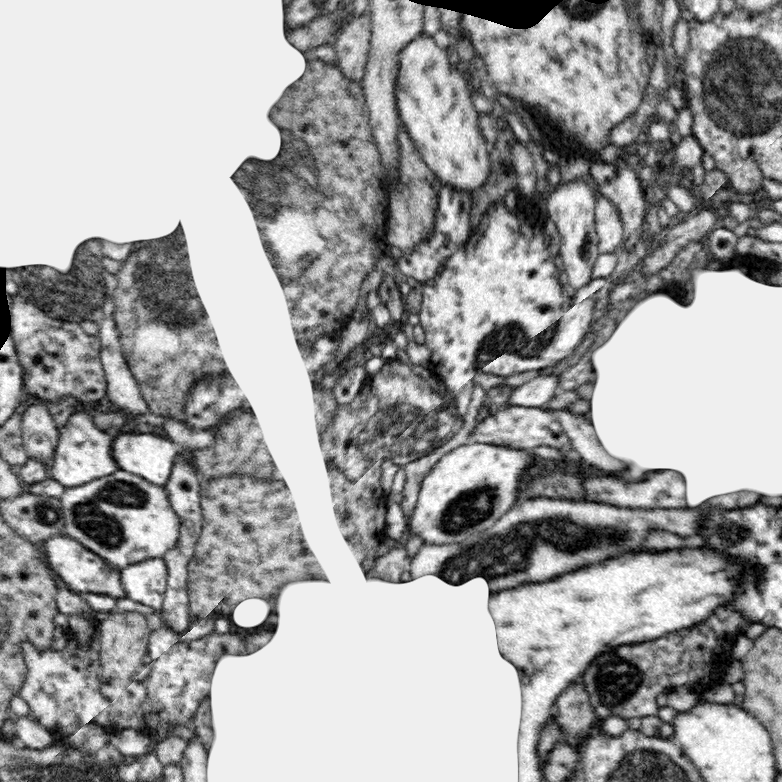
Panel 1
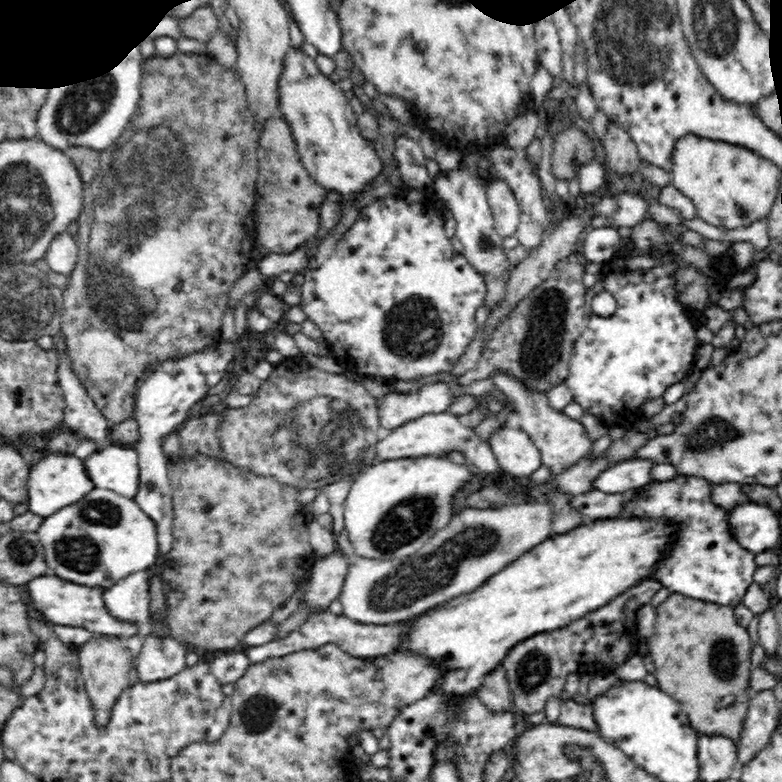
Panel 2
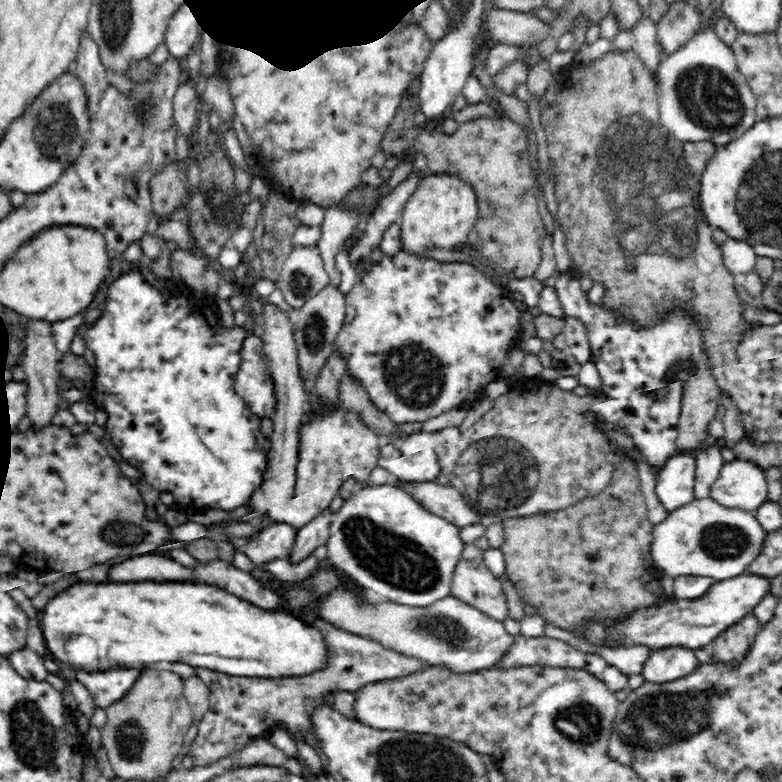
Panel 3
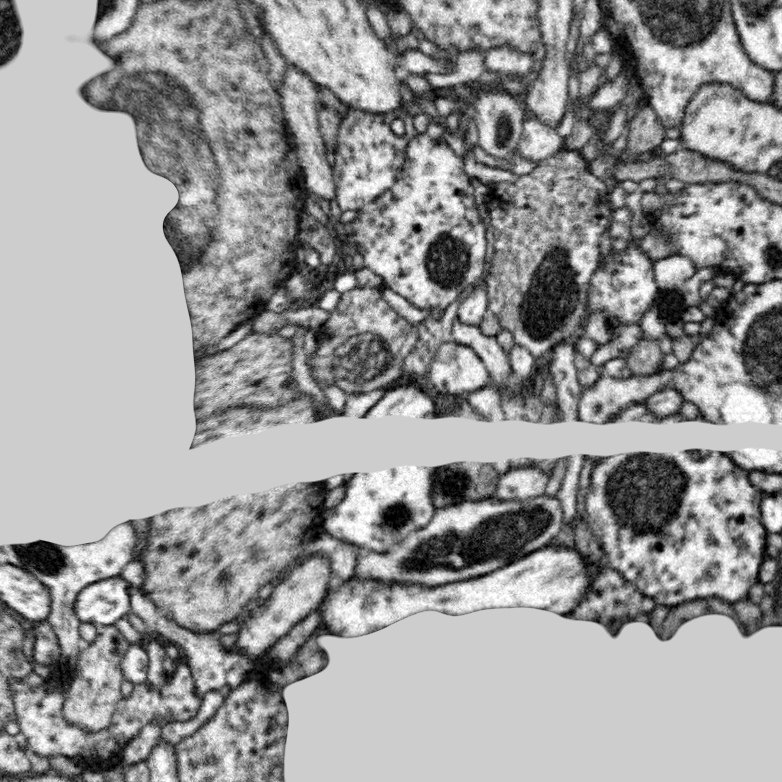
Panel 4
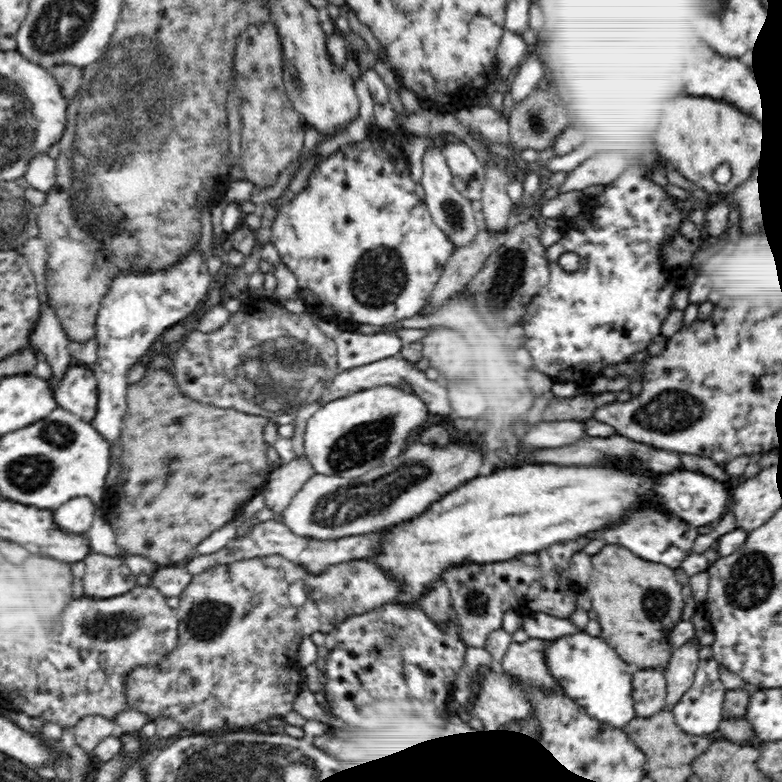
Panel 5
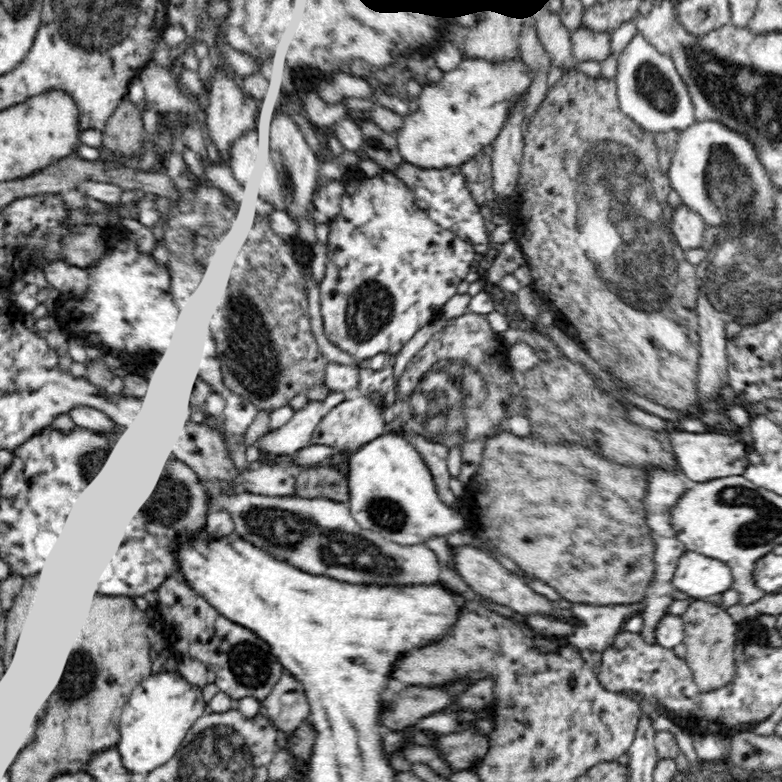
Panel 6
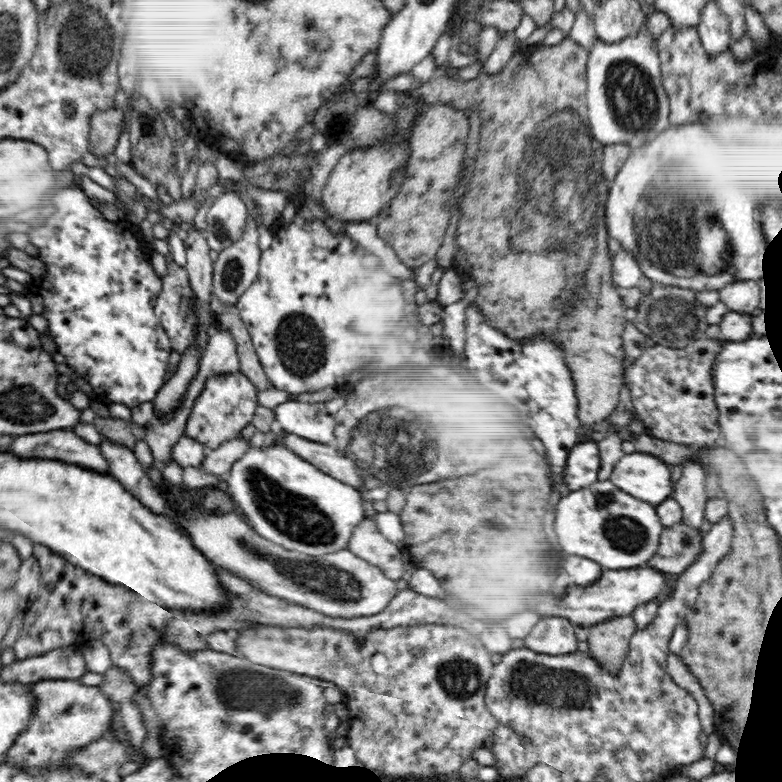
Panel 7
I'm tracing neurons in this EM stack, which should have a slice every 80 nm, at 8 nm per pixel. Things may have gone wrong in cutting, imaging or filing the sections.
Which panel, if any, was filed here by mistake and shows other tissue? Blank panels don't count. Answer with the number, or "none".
none

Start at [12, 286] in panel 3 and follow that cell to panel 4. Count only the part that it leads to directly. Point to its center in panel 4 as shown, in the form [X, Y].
[720, 122]

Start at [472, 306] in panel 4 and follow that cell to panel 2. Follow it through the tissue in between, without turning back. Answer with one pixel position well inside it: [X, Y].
[394, 410]

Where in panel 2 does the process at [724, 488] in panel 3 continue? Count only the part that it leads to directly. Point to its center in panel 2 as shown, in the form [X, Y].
[57, 480]

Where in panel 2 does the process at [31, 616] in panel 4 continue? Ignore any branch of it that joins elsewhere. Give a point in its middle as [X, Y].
[67, 604]

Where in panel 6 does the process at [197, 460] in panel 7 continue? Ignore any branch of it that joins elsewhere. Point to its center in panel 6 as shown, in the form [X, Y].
[296, 433]

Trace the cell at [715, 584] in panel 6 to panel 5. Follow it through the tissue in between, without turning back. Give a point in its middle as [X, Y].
[75, 518]

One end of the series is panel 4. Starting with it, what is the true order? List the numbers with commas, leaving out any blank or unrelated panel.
4, 6, 1, 2, 5, 7, 3

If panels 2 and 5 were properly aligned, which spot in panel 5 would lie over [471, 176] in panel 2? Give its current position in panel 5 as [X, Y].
[435, 132]

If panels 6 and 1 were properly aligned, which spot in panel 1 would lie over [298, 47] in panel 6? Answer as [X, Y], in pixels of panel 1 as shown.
[561, 97]

